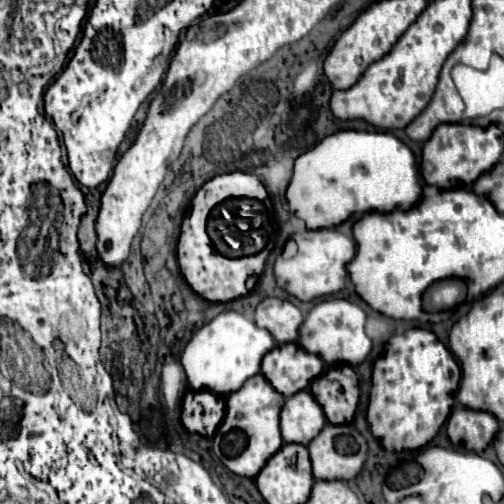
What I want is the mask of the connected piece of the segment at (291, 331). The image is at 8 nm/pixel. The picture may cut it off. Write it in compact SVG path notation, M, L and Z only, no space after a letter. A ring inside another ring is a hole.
M267 297L257 305L255 323L267 329L277 343L291 343L297 339L303 315L293 303L285 299Z

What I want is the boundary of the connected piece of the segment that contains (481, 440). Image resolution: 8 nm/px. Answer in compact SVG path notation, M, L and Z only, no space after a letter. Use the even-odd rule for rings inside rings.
M457 407L447 421L447 437L453 445L481 453L499 431L499 421L491 413Z

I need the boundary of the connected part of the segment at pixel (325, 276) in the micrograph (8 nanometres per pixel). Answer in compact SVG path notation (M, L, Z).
M335 229L303 231L303 233L293 235L293 239L297 241L299 251L295 257L285 261L283 267L275 267L277 285L301 301L311 301L315 297L331 295L343 289L347 281L345 265L355 257L355 241Z

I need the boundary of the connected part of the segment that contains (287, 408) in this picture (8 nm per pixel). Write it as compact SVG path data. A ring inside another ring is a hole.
M303 389L299 391L299 395L285 399L285 405L281 409L281 435L285 443L309 445L325 423L327 419L323 415L323 409L319 407L311 391Z

